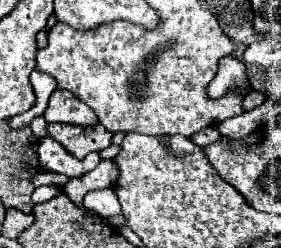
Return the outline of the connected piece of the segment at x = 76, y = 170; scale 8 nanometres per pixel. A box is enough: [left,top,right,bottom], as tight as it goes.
[38,137,100,177]

